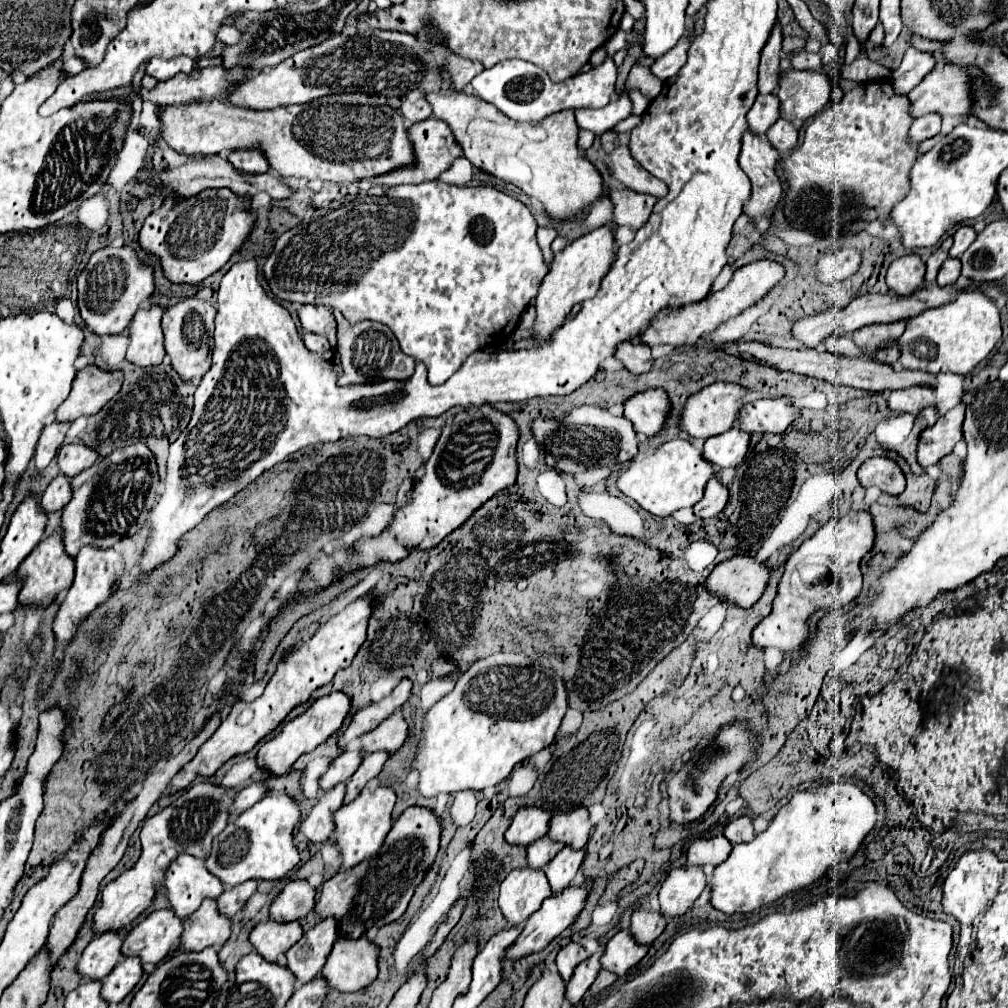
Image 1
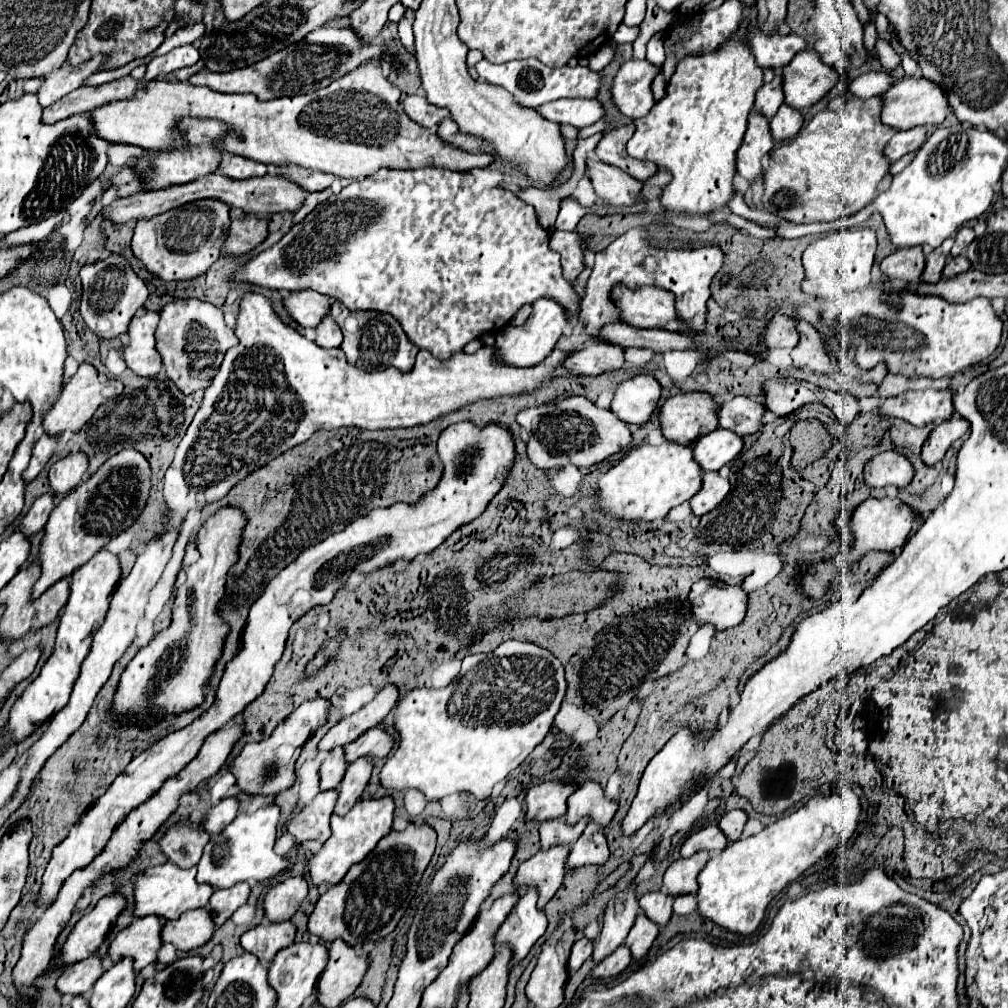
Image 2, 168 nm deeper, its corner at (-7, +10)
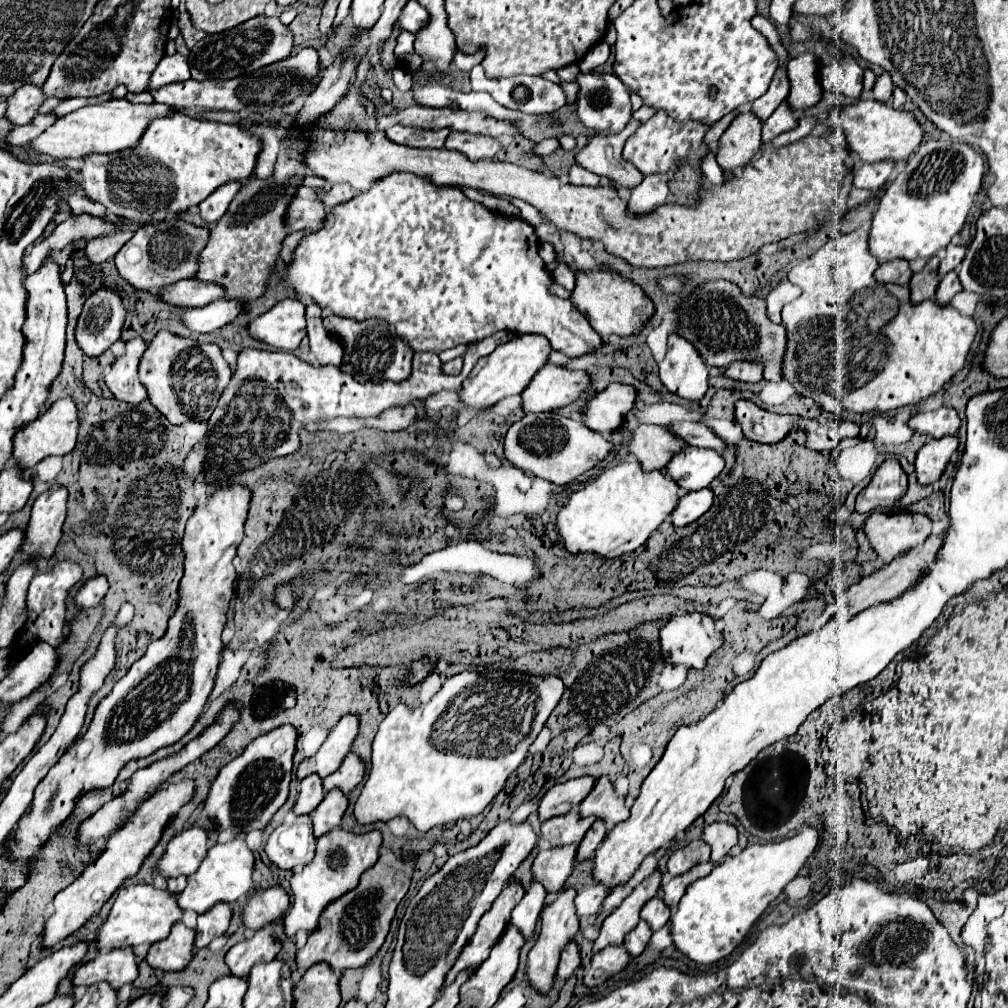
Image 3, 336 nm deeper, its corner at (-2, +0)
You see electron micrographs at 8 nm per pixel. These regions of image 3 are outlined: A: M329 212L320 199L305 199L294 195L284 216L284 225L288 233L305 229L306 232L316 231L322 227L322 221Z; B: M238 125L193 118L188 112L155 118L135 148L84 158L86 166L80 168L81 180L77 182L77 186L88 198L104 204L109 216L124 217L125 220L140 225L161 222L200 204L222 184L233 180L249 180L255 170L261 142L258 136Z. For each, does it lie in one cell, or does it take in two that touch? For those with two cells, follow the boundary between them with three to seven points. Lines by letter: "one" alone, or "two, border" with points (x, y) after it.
A: one
B: one

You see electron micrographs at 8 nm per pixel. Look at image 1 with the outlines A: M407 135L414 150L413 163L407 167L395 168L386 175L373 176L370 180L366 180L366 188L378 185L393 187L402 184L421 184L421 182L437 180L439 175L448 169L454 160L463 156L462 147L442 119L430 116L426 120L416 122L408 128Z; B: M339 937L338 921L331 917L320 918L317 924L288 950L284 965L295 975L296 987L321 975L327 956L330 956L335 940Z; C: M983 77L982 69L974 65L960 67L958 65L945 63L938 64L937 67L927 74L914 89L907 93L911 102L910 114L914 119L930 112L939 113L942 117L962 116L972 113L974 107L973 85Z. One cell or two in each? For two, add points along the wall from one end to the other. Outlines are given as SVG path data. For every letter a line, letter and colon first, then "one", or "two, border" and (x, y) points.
A: one
B: one
C: one

